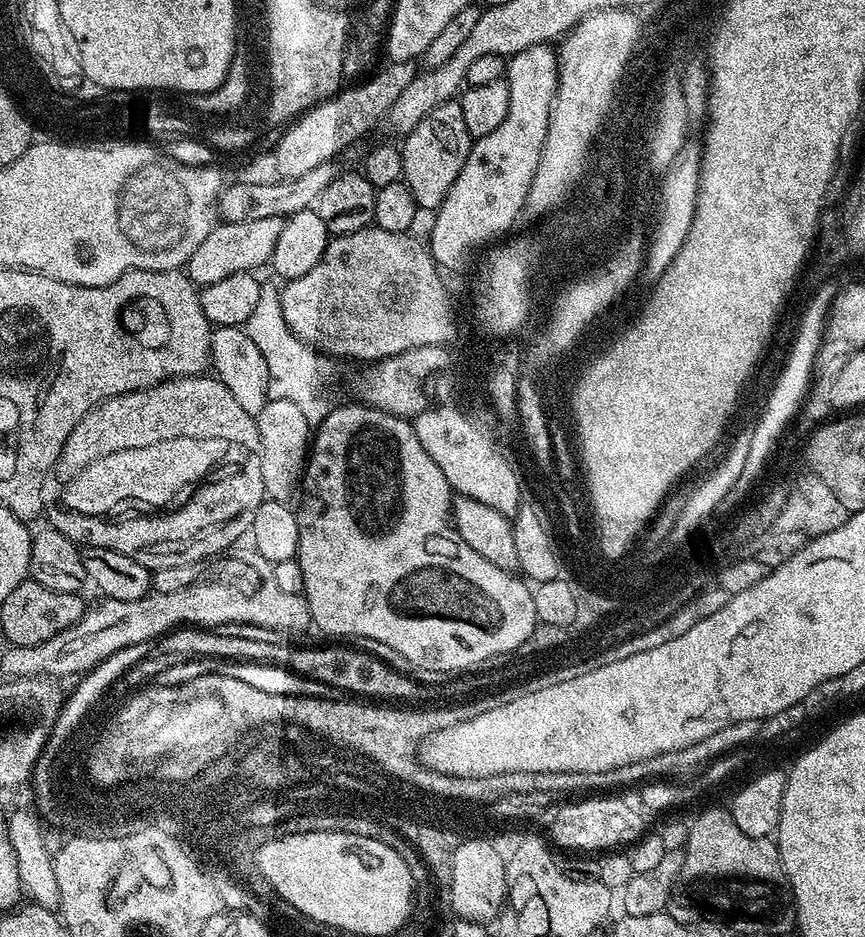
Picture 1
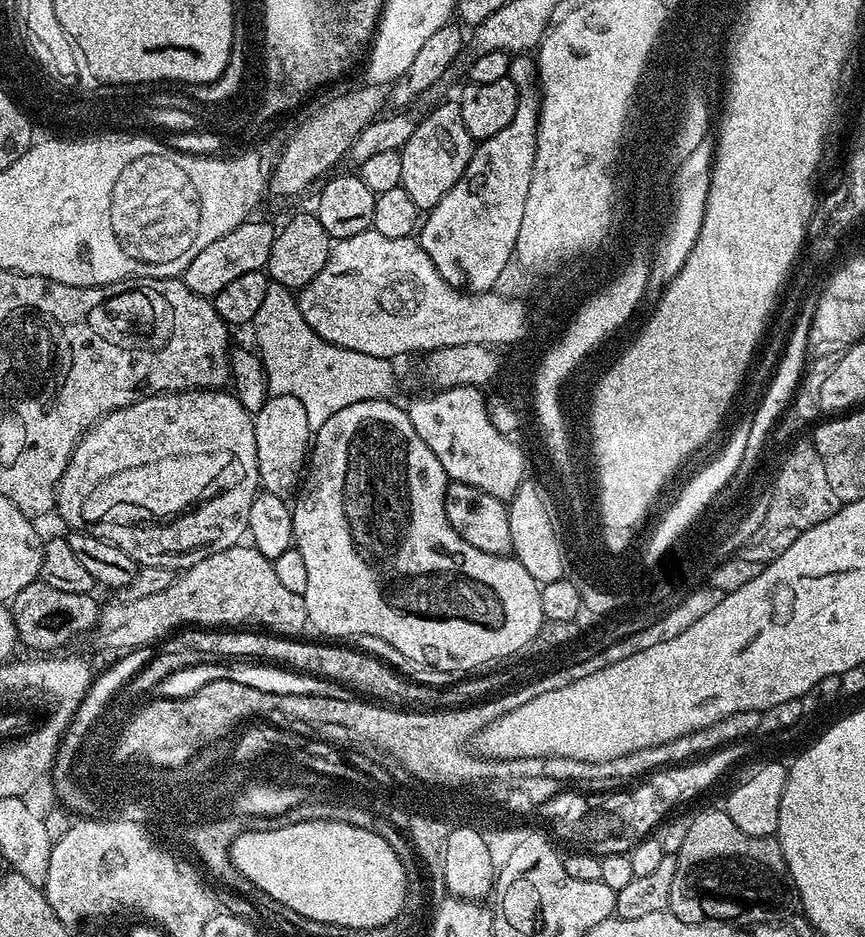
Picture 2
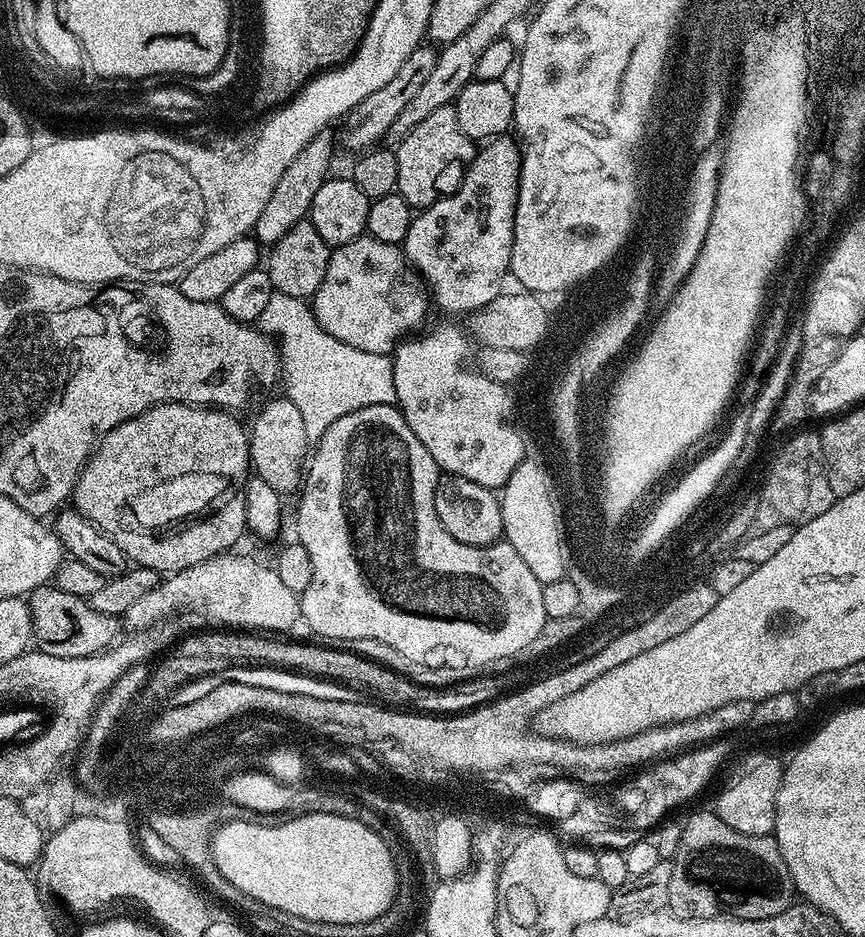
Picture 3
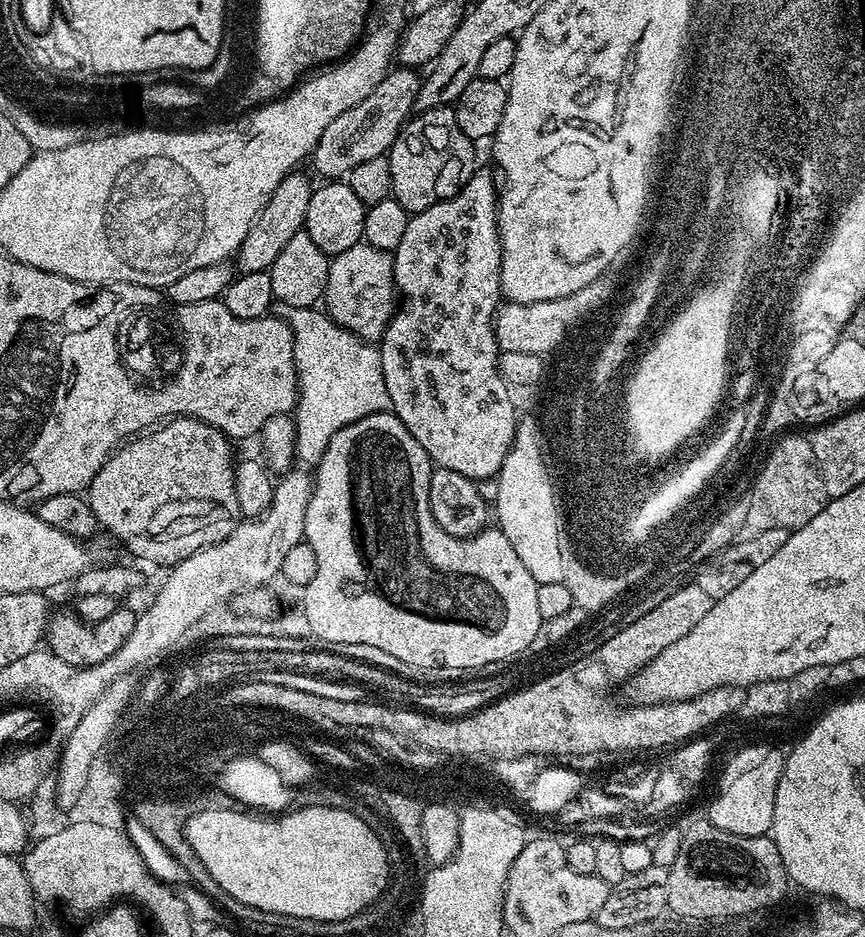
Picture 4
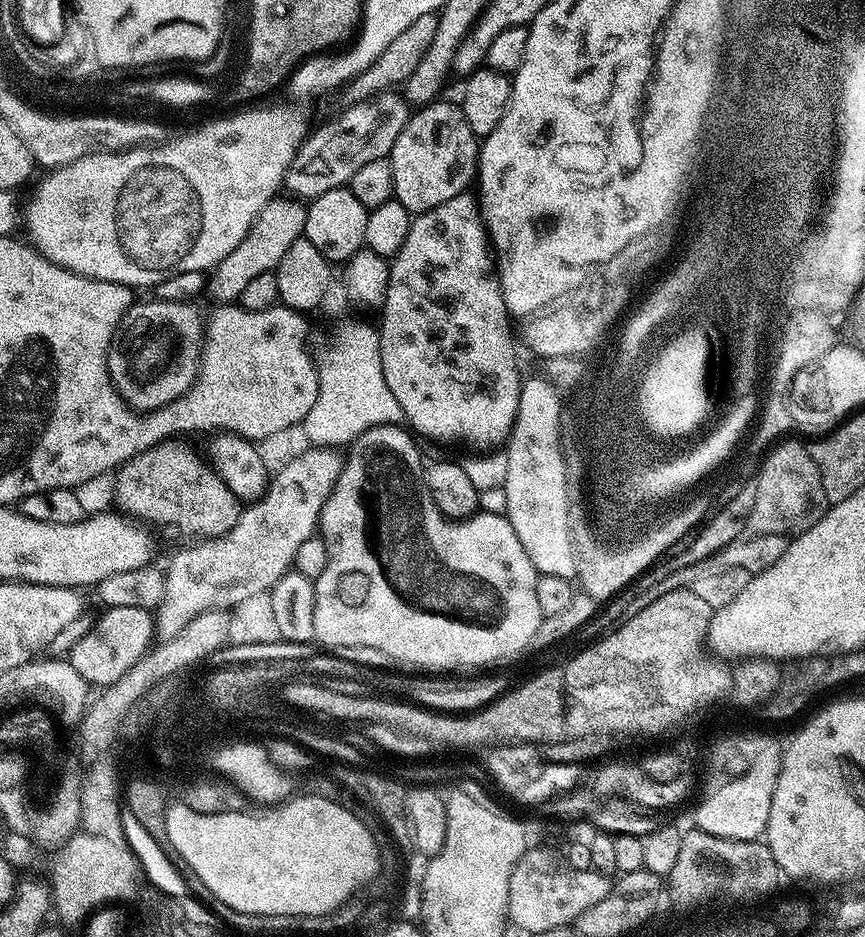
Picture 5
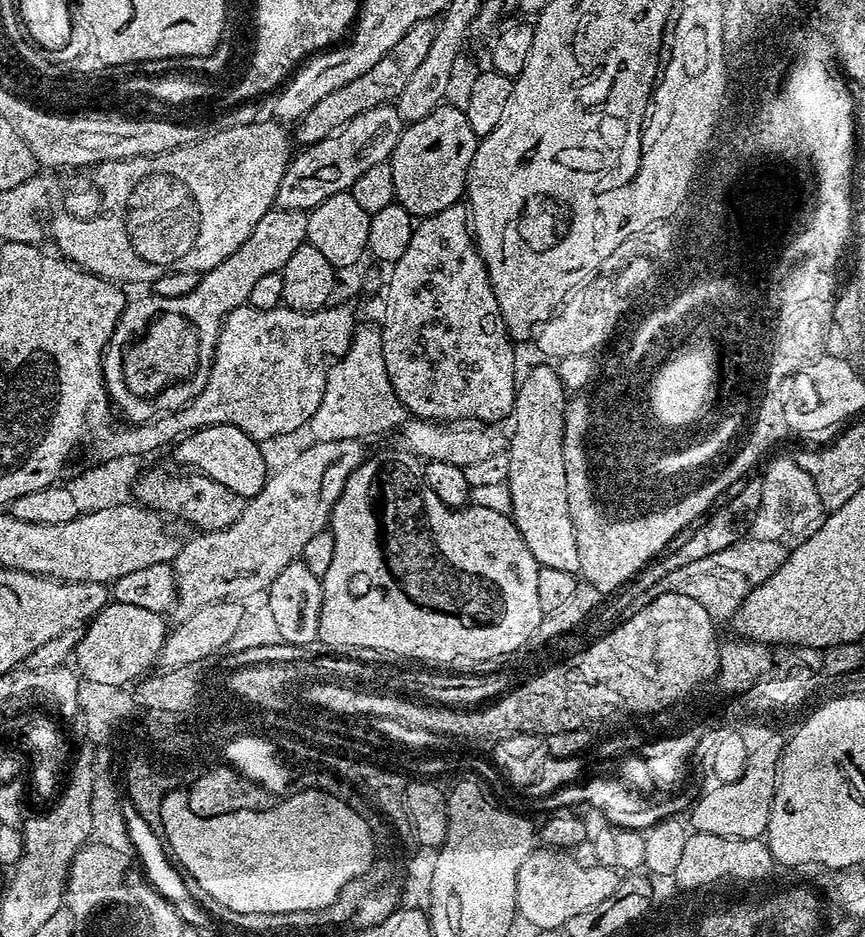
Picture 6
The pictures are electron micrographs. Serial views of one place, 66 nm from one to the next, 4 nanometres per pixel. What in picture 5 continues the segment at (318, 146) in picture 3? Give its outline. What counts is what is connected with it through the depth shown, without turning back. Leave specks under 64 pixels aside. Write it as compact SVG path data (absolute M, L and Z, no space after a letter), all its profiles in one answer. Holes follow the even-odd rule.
M273 198L260 212L259 218L252 223L252 231L222 258L222 262L216 265L210 276L210 292L217 296L217 301L234 302L239 299L243 287L253 278L258 278L258 274L266 274L275 270L282 258L286 255L286 250L294 246L294 242L301 239L306 226L307 207L299 199L280 200Z

